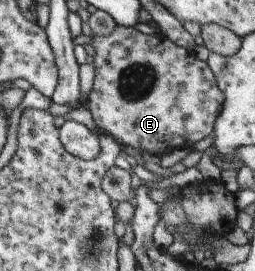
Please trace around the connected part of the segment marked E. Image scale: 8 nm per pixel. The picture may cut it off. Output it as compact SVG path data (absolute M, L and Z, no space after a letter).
M116 26L116 29L107 36L95 36L92 39L92 47L94 47L94 58L91 59L94 63L95 78L93 81L92 91L89 95L89 99L86 107L92 112L93 120L98 127L101 127L104 132L113 136L122 146L128 145L128 147L134 147L142 151L148 151L150 153L164 155L167 152L172 152L174 149L188 148L195 145L198 141L201 141L205 137L208 137L210 133L214 131L214 122L221 112L224 103L224 93L220 87L218 87L216 77L210 69L207 61L200 60L194 54L194 51L184 49L180 45L176 45L173 41L159 32L154 34L143 34L136 30L134 27Z

